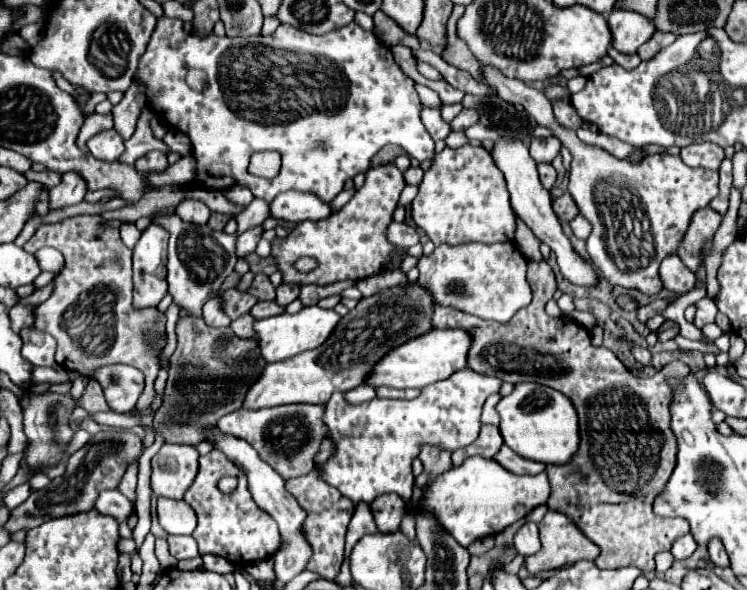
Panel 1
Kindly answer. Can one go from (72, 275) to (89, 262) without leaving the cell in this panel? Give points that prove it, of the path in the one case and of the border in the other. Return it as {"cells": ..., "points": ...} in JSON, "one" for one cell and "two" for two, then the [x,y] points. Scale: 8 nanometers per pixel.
{"cells":"one","points":[[76,265]]}

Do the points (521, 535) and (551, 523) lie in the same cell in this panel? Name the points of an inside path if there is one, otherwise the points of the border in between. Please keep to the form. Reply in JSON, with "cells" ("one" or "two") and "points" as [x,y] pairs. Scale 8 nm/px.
{"cells":"two","points":[[525,559],[536,554],[536,552],[538,552],[538,550],[540,550],[541,548],[541,540],[539,539],[538,525]]}

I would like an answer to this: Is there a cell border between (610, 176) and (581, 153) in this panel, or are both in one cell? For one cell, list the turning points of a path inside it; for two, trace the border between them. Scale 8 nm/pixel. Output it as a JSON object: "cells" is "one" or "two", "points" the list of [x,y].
{"cells":"one","points":[[594,164]]}

